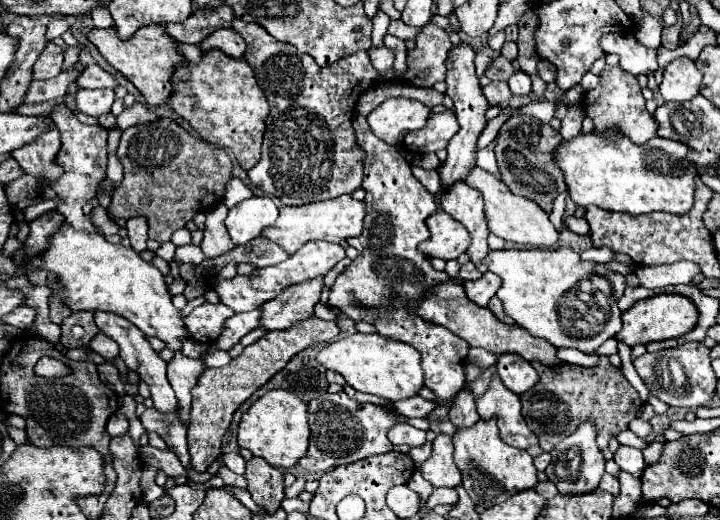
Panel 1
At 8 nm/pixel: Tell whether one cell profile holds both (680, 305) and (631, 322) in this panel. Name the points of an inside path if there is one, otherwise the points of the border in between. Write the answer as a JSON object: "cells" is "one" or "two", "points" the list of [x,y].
{"cells":"one","points":[[655,312]]}

